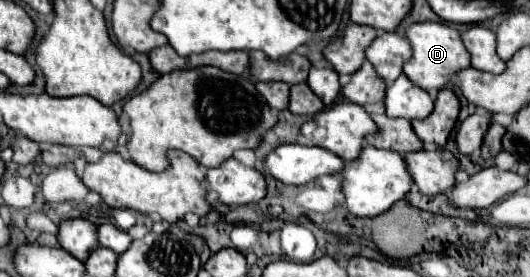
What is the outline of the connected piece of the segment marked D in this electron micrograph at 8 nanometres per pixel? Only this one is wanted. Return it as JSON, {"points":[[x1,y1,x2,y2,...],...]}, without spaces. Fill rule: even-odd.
{"points":[[423,22,423,24,413,24,411,28,407,28,405,36,411,42,413,58,403,66,403,72,415,86,419,86,425,92,439,92,445,84,455,80,459,70,465,70,471,66,471,54,463,46,463,40,457,28,451,28,441,22,439,24]]}

